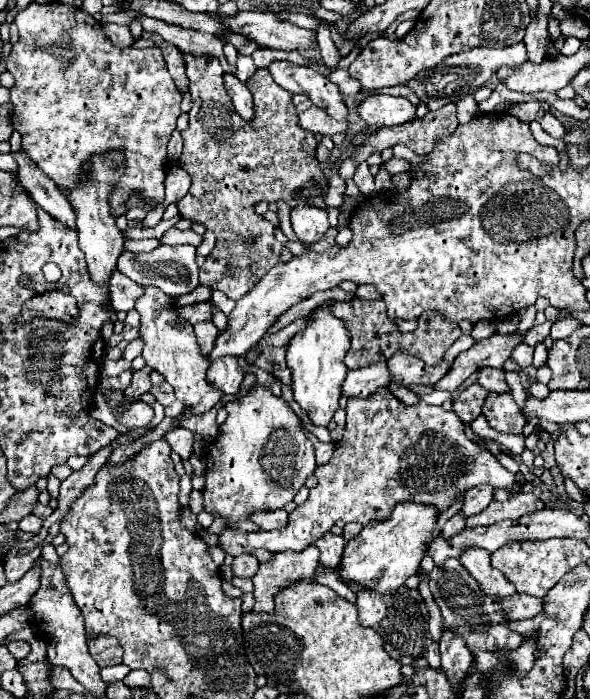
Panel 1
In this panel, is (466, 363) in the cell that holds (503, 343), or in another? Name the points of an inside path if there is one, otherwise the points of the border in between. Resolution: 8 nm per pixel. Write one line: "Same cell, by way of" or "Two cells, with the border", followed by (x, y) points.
Same cell, by way of (484, 352)

